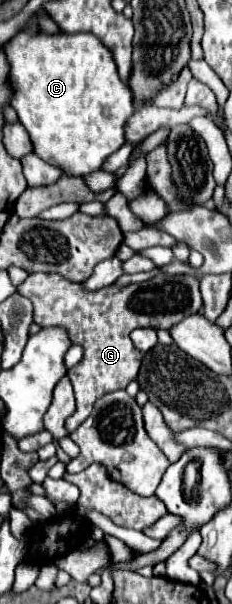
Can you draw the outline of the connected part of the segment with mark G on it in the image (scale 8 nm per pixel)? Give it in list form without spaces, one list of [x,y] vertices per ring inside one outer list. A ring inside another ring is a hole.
[[[30,274],[18,292],[32,300],[34,322],[40,328],[64,326],[72,344],[84,348],[82,360],[68,370],[76,394],[76,412],[66,420],[66,430],[74,432],[92,412],[94,402],[116,390],[124,390],[138,376],[140,352],[130,340],[130,332],[136,328],[172,328],[190,314],[200,312],[202,296],[196,276],[156,276],[142,284],[130,286],[106,286],[96,292],[82,290],[80,284],[70,282],[58,274]]]

